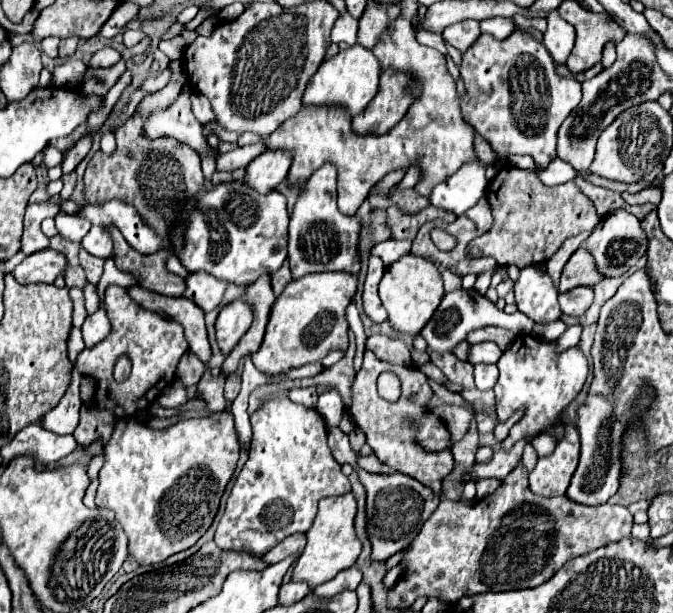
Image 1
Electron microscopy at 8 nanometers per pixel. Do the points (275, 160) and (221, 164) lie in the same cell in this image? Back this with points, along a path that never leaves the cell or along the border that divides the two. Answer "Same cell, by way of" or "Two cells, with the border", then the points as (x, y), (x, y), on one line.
Two cells, with the border (245, 168), (246, 165), (250, 163), (250, 161), (253, 161), (259, 154), (262, 154), (265, 150)

